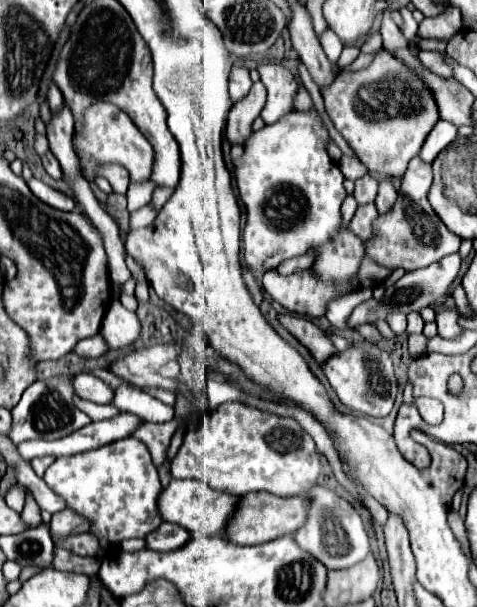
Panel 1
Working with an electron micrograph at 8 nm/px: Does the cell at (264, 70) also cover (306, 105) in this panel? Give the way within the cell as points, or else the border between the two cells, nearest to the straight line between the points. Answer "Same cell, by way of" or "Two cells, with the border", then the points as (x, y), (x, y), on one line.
Two cells, with the border (294, 110), (295, 95), (297, 95), (297, 91), (299, 91), (301, 84)

